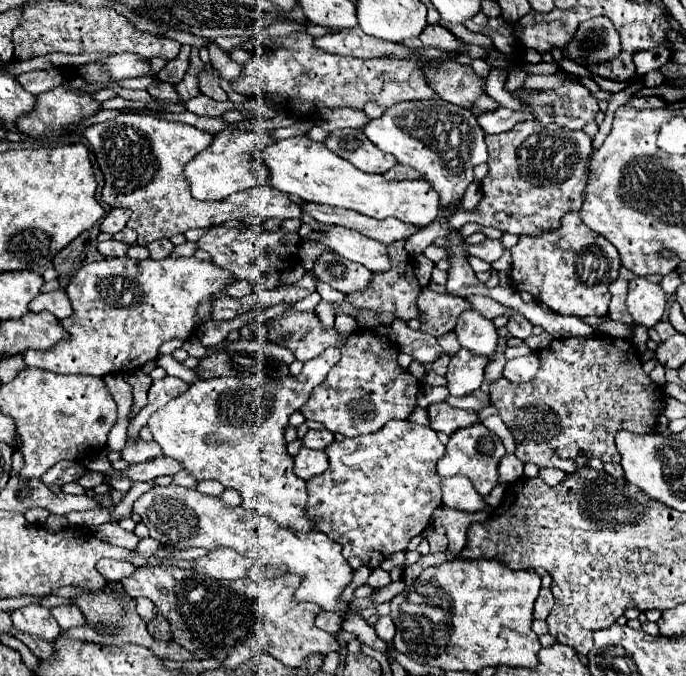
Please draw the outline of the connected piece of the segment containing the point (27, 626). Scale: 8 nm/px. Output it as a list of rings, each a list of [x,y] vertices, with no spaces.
[[[28,605],[22,609],[16,609],[12,615],[12,623],[16,629],[36,635],[44,641],[54,641],[60,635],[60,627],[50,615],[48,607],[42,605]]]

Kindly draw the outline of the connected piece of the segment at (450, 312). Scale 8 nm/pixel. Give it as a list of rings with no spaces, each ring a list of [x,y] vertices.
[[[422,289],[418,297],[418,321],[420,331],[432,337],[450,333],[456,327],[458,315],[468,309],[470,303],[456,295],[440,295],[430,289]]]

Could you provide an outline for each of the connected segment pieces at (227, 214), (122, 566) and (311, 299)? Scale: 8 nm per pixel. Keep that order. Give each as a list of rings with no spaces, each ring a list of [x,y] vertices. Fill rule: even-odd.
[[[122,113],[106,123],[84,129],[86,141],[92,145],[96,161],[104,173],[102,199],[110,207],[132,209],[128,227],[138,233],[138,245],[148,245],[156,239],[170,239],[194,227],[212,227],[230,219],[242,221],[244,217],[258,219],[300,219],[298,203],[292,203],[286,193],[272,185],[258,185],[228,197],[226,201],[198,201],[190,195],[190,183],[184,177],[184,165],[208,147],[214,139],[212,133],[196,129],[186,123],[158,119],[152,115]]]
[[[100,559],[96,563],[98,573],[106,579],[106,581],[122,581],[124,577],[130,577],[134,573],[134,565],[128,561],[114,561],[114,559]]]
[[[312,293],[312,295],[308,295],[308,297],[304,297],[302,301],[298,301],[290,311],[310,311],[310,309],[314,309],[318,303],[320,303],[320,295],[318,293]]]

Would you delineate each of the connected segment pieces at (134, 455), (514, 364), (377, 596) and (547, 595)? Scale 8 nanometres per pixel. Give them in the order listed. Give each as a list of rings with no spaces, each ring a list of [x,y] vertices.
[[[126,439],[126,447],[120,451],[120,457],[126,463],[144,463],[144,461],[152,461],[156,457],[162,455],[162,449],[156,441],[134,441],[134,439]]]
[[[530,353],[526,357],[516,357],[512,361],[506,361],[504,369],[502,369],[502,377],[514,383],[522,383],[522,381],[530,381],[530,377],[536,375],[538,371],[538,353]]]
[[[398,581],[398,583],[390,583],[390,585],[382,587],[382,589],[376,589],[374,595],[372,595],[372,603],[374,603],[374,605],[386,603],[386,601],[390,601],[396,593],[400,593],[404,587],[406,587],[404,581]]]
[[[540,589],[540,595],[534,605],[534,619],[546,619],[548,613],[552,611],[552,605],[554,605],[554,597],[550,589]]]

